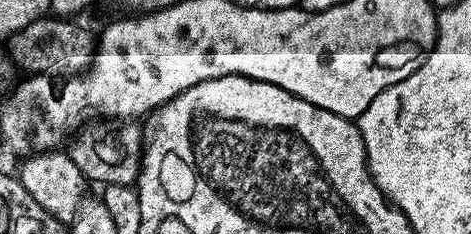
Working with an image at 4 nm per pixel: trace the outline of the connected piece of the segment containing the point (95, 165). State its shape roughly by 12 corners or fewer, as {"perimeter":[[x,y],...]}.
{"perimeter":[[91,122],[68,154],[91,184],[137,184],[144,131]]}

